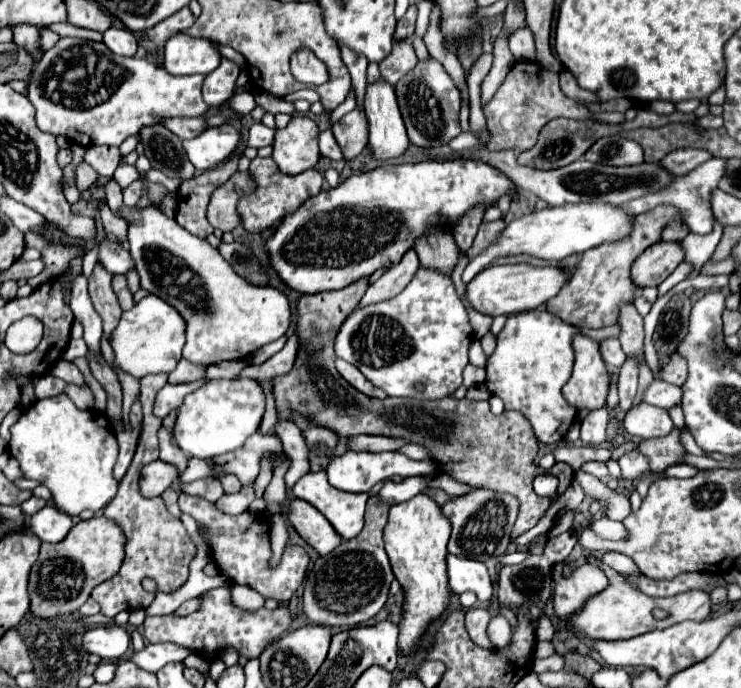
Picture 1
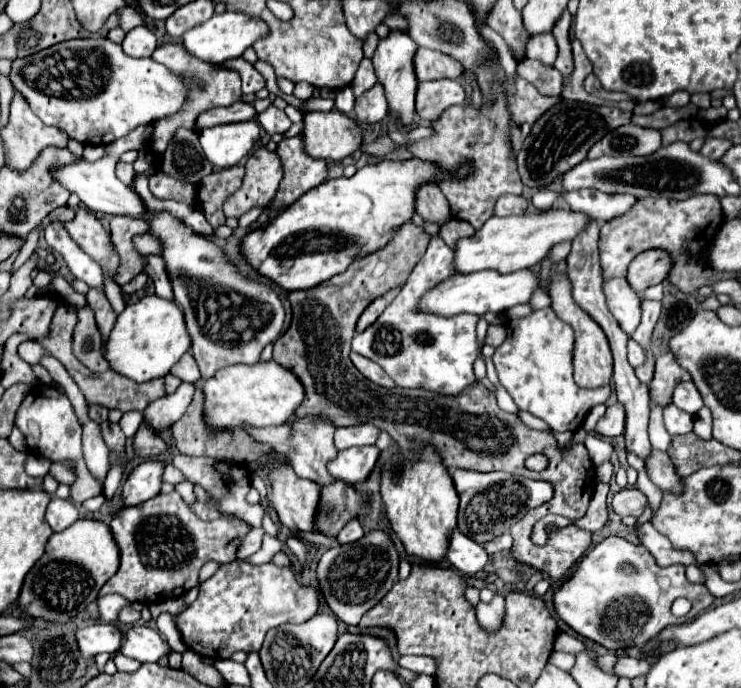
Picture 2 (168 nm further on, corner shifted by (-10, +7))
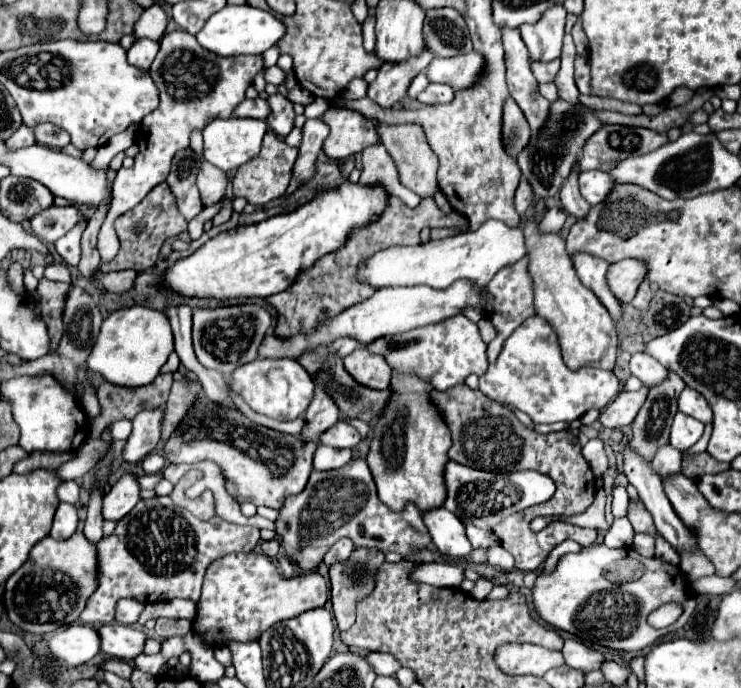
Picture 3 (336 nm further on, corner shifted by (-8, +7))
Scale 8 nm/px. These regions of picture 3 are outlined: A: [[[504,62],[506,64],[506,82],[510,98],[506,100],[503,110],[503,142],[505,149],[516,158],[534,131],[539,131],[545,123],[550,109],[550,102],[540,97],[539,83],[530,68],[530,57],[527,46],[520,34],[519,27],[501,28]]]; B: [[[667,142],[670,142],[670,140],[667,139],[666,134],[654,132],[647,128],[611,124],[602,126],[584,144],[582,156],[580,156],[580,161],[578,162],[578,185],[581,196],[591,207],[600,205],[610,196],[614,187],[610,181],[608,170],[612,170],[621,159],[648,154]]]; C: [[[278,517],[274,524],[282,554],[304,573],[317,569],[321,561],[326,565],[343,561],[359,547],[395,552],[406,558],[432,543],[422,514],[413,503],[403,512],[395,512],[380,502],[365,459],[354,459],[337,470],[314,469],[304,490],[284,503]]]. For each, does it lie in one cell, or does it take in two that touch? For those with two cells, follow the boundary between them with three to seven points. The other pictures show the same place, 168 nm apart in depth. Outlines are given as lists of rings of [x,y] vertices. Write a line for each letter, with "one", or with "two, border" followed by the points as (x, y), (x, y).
A: two, border (510, 97), (521, 110), (525, 121), (533, 131)
B: two, border (607, 172), (601, 169), (589, 169), (579, 173)
C: two, border (356, 547), (348, 537), (343, 536), (324, 554), (324, 560)

